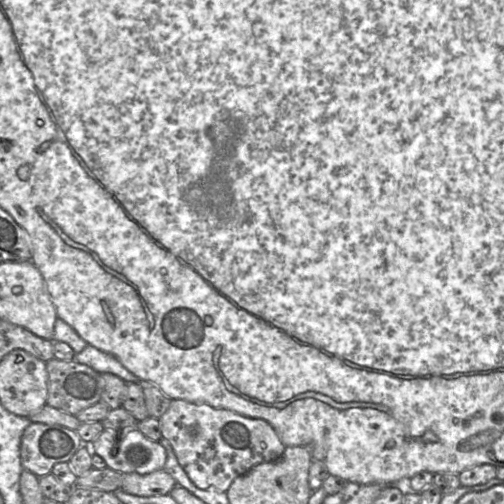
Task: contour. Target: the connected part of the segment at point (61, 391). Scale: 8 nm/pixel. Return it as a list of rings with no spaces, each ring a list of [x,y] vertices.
[[[53,358],[46,362],[48,372],[47,404],[71,415],[100,402],[102,374],[87,365]]]

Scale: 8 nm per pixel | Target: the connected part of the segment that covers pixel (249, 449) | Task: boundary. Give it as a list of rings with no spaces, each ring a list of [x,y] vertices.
[[[172,399],[169,408],[158,420],[162,437],[170,443],[180,466],[200,489],[226,492],[235,478],[256,465],[278,459],[285,450],[284,442],[268,422],[258,418],[247,418],[203,403]]]

